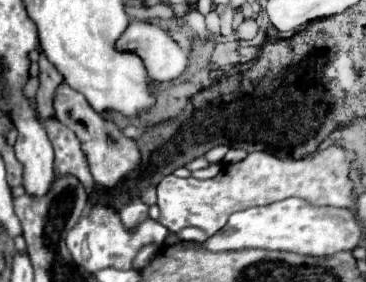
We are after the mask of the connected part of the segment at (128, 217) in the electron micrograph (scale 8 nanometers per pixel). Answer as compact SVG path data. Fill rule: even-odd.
M133 200L119 214L123 216L123 224L131 228L131 224L139 224L139 220L147 220L147 210L149 206L145 206L141 200Z

